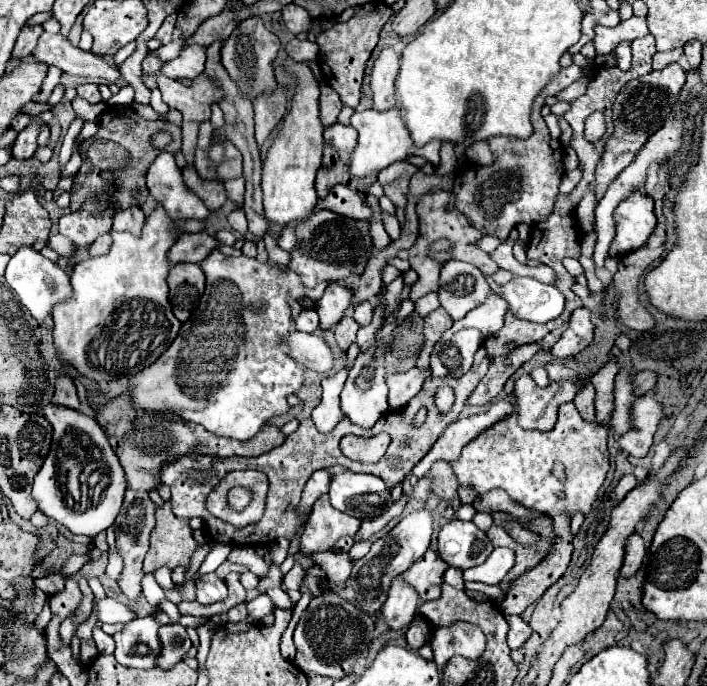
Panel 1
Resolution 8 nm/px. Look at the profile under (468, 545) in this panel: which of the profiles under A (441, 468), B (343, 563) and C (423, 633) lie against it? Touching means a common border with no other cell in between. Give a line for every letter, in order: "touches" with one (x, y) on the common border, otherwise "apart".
A: apart
B: apart
C: apart

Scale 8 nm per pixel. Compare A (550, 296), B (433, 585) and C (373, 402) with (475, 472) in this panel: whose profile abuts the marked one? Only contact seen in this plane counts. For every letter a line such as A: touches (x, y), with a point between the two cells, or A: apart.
A: apart
B: apart
C: apart

